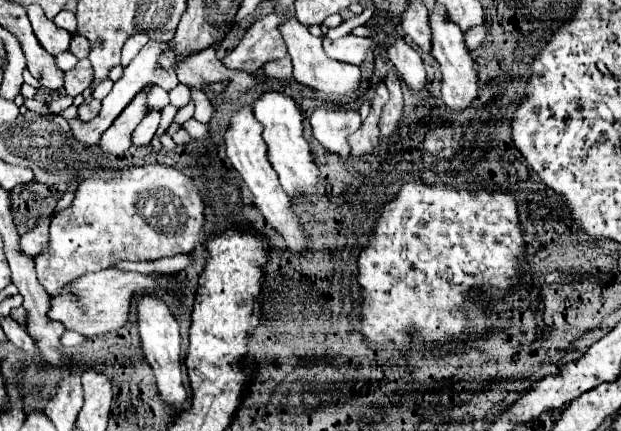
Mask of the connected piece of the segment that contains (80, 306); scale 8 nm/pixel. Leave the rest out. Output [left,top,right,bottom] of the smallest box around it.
[50,268,170,338]

